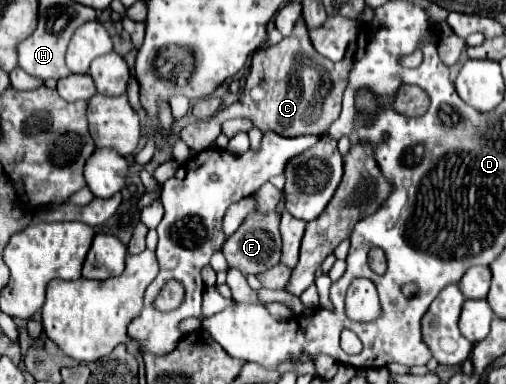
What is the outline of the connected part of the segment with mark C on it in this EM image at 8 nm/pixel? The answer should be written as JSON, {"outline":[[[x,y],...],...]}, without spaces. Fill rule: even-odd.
{"outline":[[[300,20],[290,38],[284,38],[280,44],[254,54],[240,100],[222,108],[210,120],[188,124],[188,128],[182,130],[182,140],[190,150],[202,152],[218,138],[220,124],[228,118],[250,118],[262,132],[272,130],[280,136],[324,134],[326,128],[340,116],[342,92],[346,84],[348,72],[330,72],[326,64],[312,64],[312,42],[304,40],[304,22]]]}

